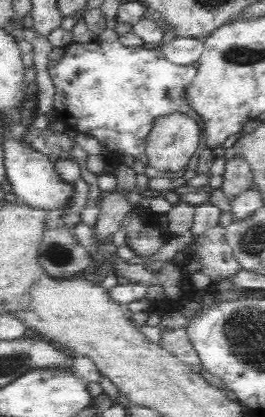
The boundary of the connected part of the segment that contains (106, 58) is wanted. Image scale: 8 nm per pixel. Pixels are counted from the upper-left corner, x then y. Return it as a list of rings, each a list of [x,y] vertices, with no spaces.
[[[98,42],[70,43],[64,48],[62,58],[49,60],[47,65],[50,77],[55,86],[53,98],[52,116],[55,120],[62,120],[71,123],[71,126],[89,136],[94,136],[100,144],[104,145],[103,156],[105,164],[114,164],[120,161],[121,156],[128,154],[136,162],[144,164],[145,175],[148,178],[166,177],[176,178],[181,173],[162,172],[149,165],[146,154],[146,140],[152,130],[152,124],[166,114],[185,114],[193,118],[199,129],[204,128],[204,121],[199,114],[193,114],[186,101],[187,86],[192,82],[197,74],[197,69],[192,65],[176,65],[169,62],[162,54],[158,56],[156,49],[146,50],[140,47],[126,47],[120,42],[112,44],[98,44]]]

